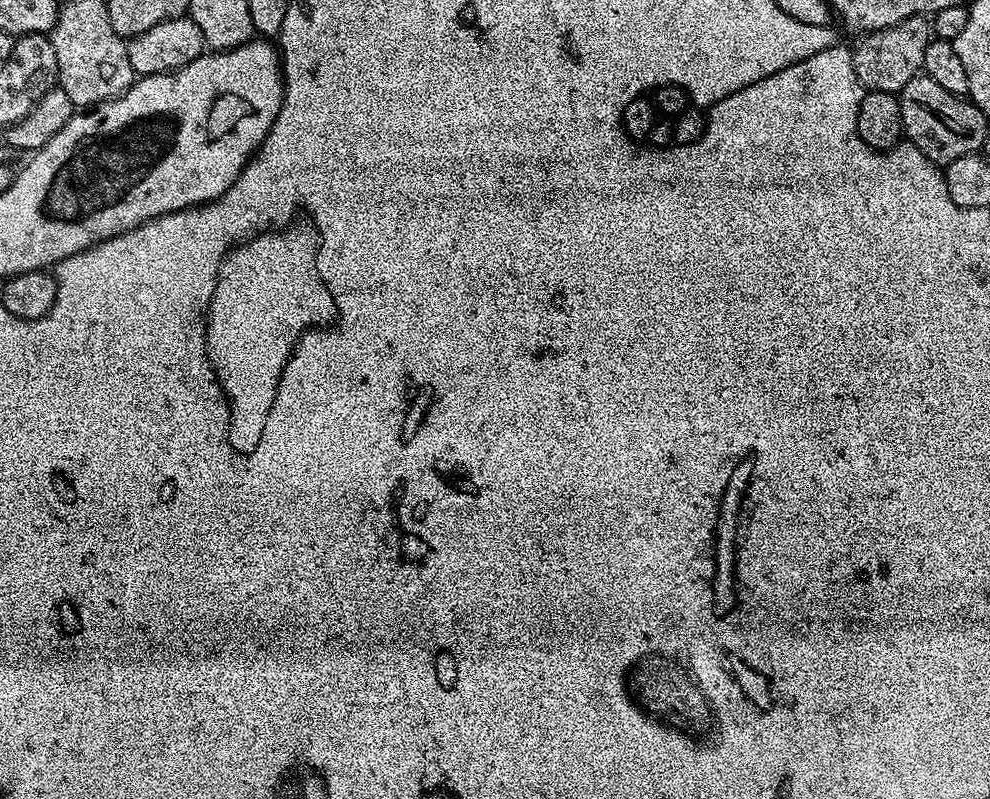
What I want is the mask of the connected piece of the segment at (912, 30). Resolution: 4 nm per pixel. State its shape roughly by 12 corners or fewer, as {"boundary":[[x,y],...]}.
{"boundary":[[927,15],[867,33],[851,49],[861,89],[899,94],[921,75]]}

